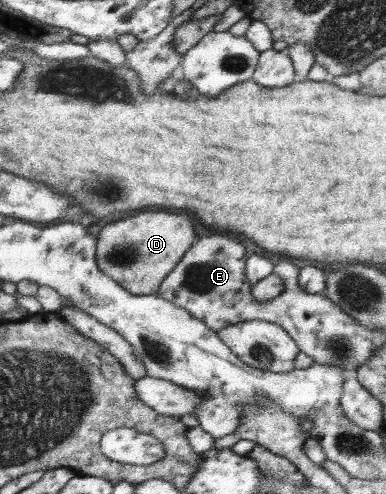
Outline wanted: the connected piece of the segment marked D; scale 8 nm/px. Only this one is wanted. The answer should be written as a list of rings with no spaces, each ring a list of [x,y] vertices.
[[[139,212],[127,220],[99,225],[96,263],[99,270],[135,295],[157,294],[163,279],[175,268],[195,242],[195,230],[185,214]]]

